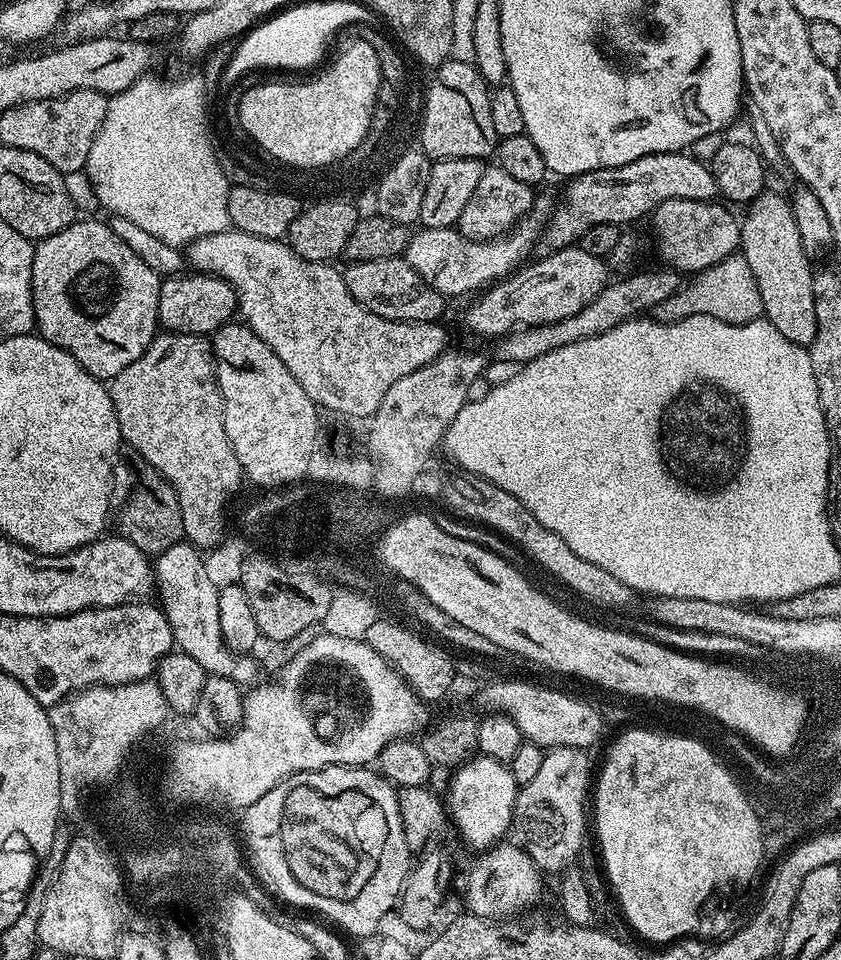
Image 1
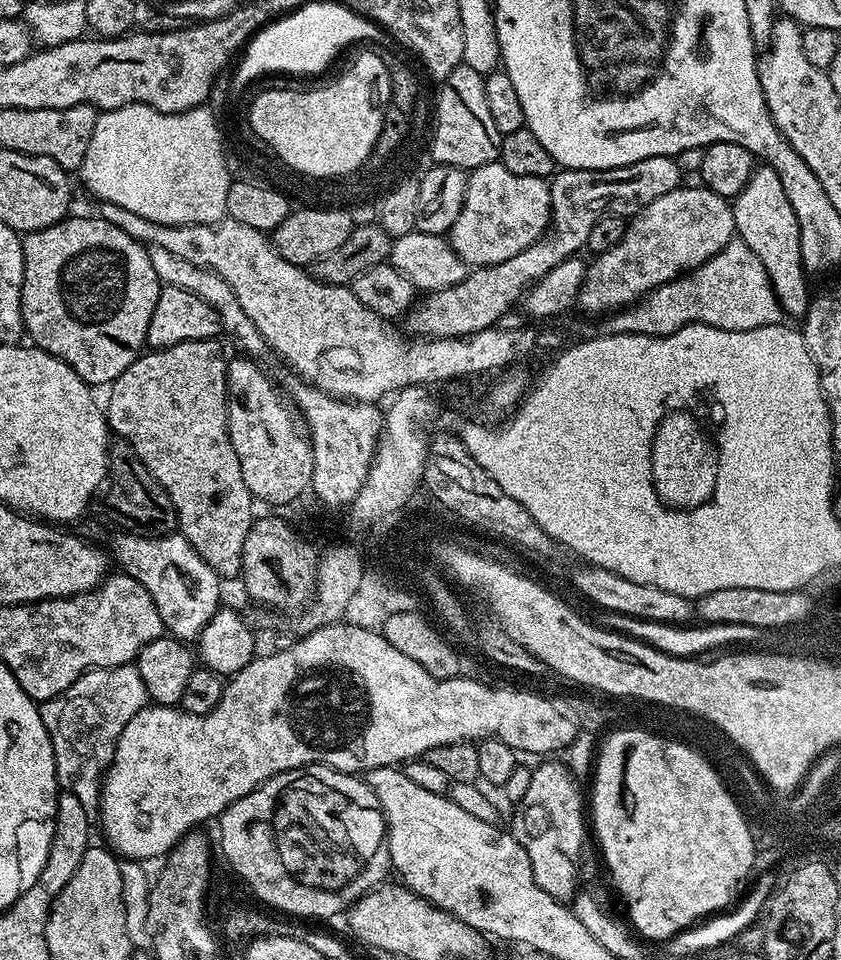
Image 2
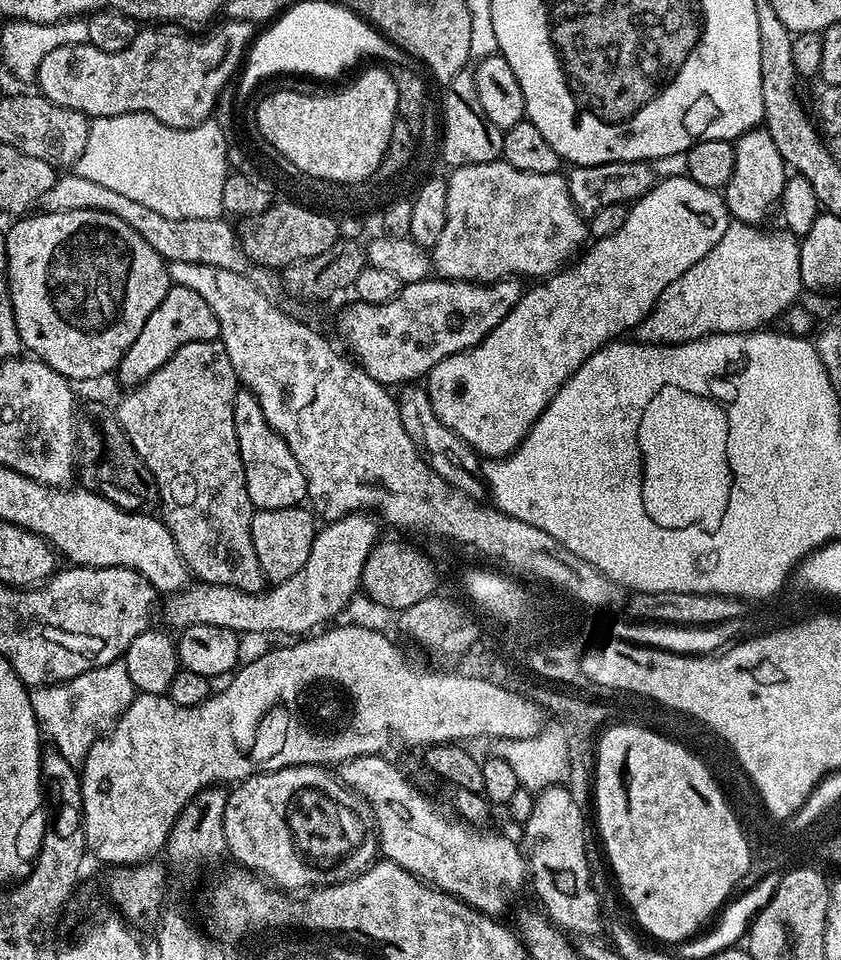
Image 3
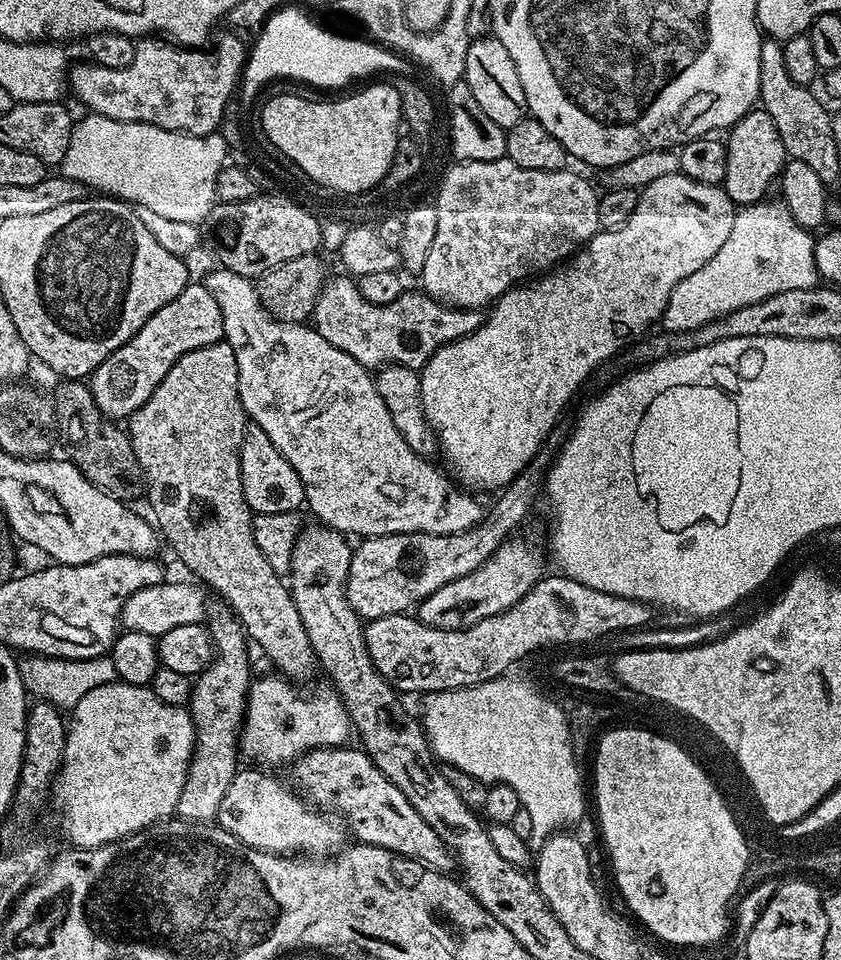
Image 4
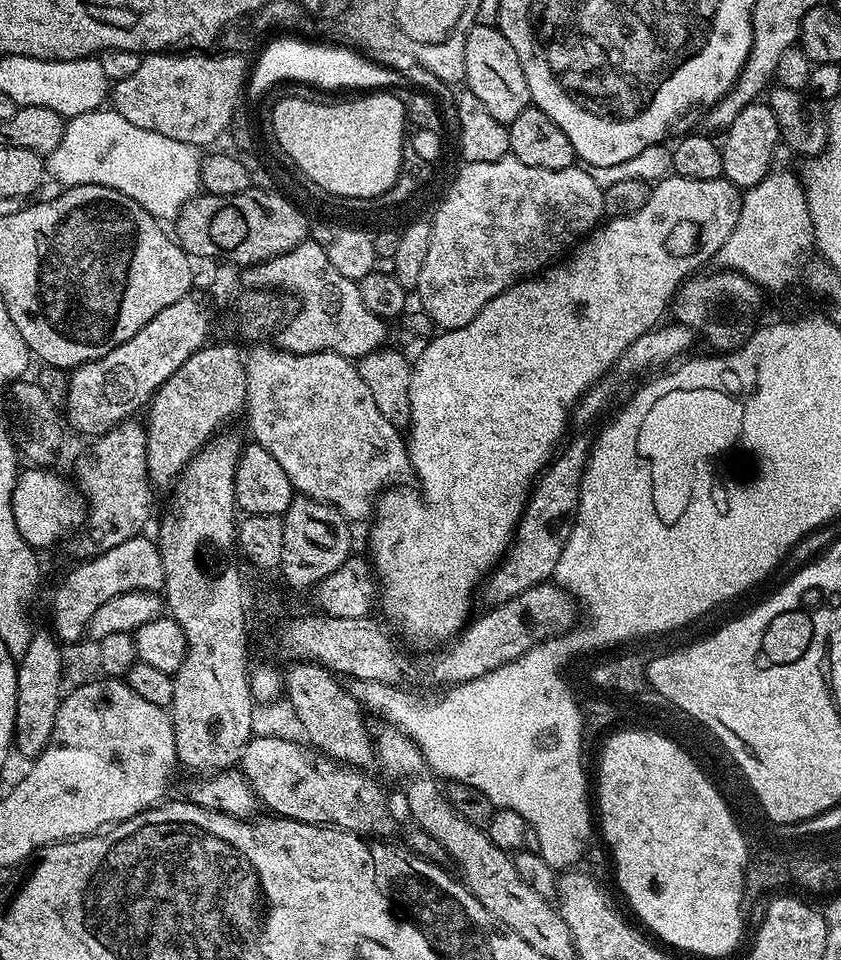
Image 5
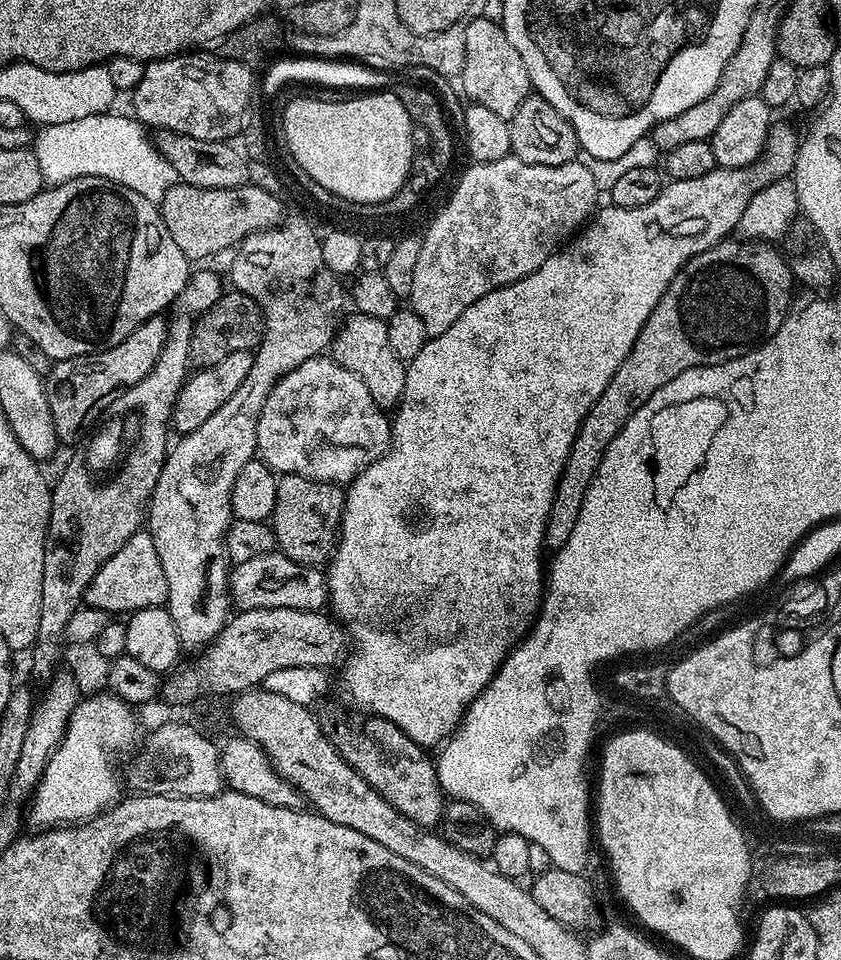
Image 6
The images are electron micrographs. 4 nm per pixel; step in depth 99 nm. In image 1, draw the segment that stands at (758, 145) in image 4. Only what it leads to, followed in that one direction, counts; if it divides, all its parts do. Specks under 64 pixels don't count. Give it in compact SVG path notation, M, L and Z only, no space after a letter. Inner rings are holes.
M765 190L747 205L740 225L739 251L753 271L754 281L762 296L763 319L769 320L790 342L810 346L816 333L814 318L813 261L802 246L798 222L794 222L791 203L776 192Z

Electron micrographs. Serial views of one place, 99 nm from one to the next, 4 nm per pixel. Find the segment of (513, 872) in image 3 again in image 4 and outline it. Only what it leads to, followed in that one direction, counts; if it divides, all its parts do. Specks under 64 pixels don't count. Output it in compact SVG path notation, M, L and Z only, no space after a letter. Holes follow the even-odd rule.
M352 747L316 748L296 757L291 765L291 783L295 791L309 805L328 814L337 812L345 816L359 843L385 848L397 856L419 860L441 874L447 873L451 864L453 867L454 857L434 832L434 826L430 826L430 822L410 806L406 794L402 794L402 790L398 790L398 786L394 786L378 766L374 766L367 752Z

